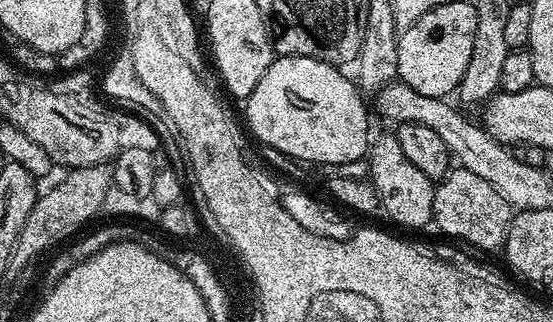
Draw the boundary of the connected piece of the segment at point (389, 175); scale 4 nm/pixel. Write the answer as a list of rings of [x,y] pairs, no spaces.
[[[388,133],[388,135],[382,136],[377,143],[375,140],[368,148],[366,160],[369,163],[369,176],[374,177],[371,180],[372,188],[376,191],[376,197],[382,211],[384,207],[385,213],[400,227],[429,226],[432,223],[432,205],[436,192],[434,181],[430,177],[426,177],[426,173],[418,173],[418,168],[406,158],[406,153],[402,153],[402,145],[398,145],[395,134]]]

